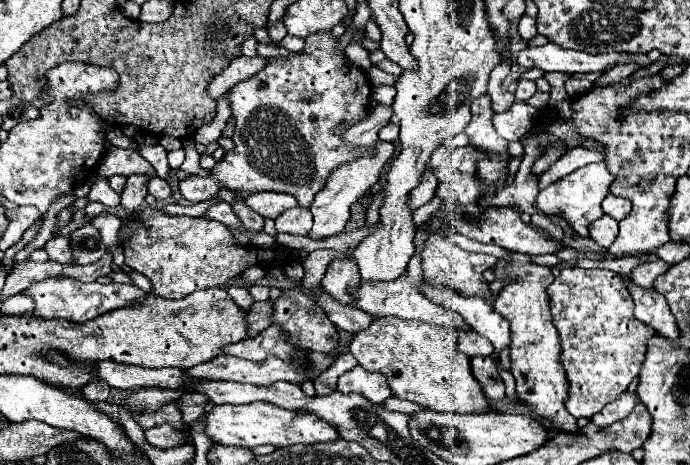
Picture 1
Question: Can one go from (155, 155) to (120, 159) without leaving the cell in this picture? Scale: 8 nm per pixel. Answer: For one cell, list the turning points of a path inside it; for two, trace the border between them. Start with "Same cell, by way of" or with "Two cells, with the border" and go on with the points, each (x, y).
Two cells, with the border (140, 152), (141, 156), (157, 171), (158, 176)

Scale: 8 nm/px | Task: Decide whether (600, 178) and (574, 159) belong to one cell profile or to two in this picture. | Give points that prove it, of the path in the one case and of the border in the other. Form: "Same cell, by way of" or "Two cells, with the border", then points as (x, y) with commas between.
Two cells, with the border (540, 191), (545, 190), (553, 182), (568, 176), (571, 172), (587, 166), (587, 164), (603, 162)

